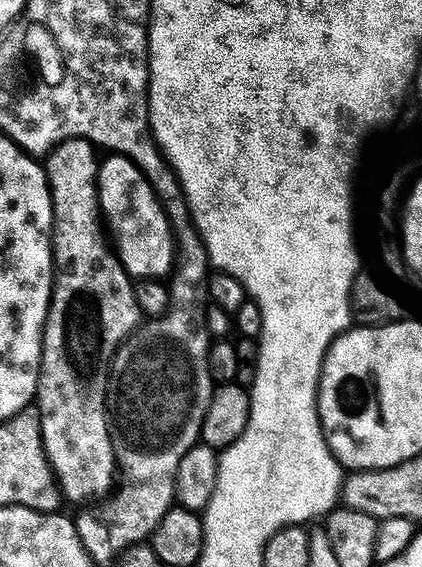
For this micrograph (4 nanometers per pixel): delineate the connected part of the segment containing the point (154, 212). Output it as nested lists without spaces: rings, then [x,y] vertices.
[[[115,153],[107,158],[100,164],[96,187],[100,191],[102,219],[110,232],[116,257],[133,280],[167,280],[174,271],[176,240],[164,206],[135,161]]]

